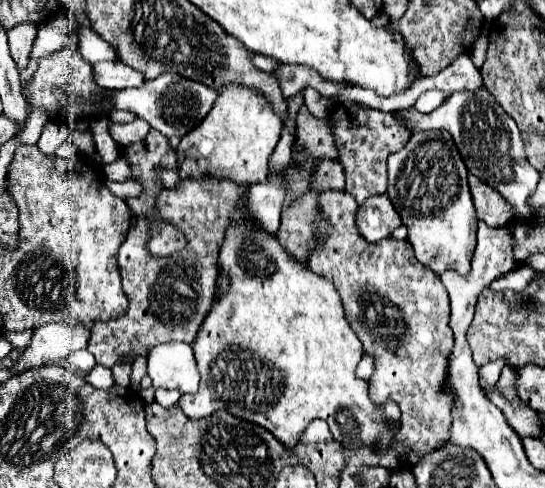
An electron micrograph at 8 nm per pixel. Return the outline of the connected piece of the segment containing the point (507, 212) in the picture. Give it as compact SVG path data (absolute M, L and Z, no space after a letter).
M469 175L469 189L477 217L489 227L503 227L503 223L509 223L513 219L513 207L503 195L499 195L499 191L479 181L475 175Z

